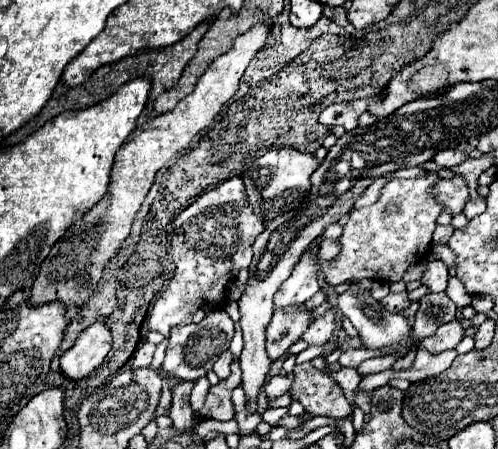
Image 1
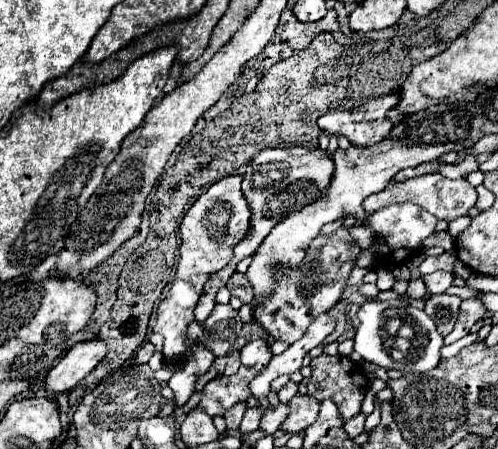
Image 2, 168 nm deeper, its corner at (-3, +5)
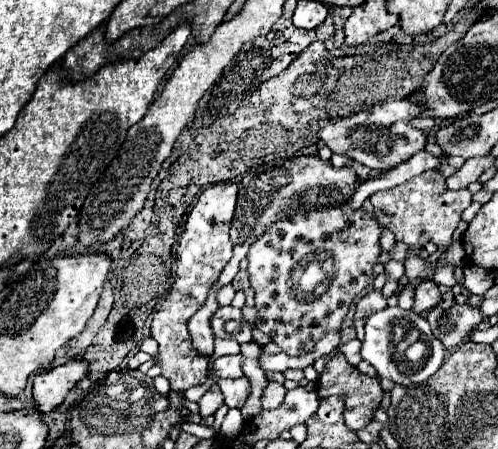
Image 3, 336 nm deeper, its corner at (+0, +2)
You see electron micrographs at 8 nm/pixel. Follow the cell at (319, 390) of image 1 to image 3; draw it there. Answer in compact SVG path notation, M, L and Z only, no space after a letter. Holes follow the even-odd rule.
M339 352L335 354L327 366L325 366L325 372L319 376L317 380L317 394L319 398L327 398L327 396L345 396L347 398L347 406L345 406L345 424L357 432L361 430L363 426L367 426L371 420L373 420L373 414L375 410L379 408L381 404L381 398L383 398L383 390L381 390L381 384L379 384L379 376L375 378L369 378L369 376L363 376L357 368L349 366L345 362L345 356Z

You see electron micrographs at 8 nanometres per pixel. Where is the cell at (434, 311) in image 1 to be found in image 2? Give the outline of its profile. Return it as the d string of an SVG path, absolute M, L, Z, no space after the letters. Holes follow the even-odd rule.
M442 293L442 295L430 295L426 299L426 315L436 323L436 329L440 335L448 335L456 323L456 317L458 317L458 309L460 309L460 303L462 299L456 297L456 295L448 295L448 293Z

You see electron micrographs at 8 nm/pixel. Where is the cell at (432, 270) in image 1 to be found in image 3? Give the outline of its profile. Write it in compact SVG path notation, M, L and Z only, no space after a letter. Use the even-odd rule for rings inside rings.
M423 282L417 290L415 290L415 304L413 304L413 310L417 314L423 314L431 308L435 308L439 302L441 302L441 292L437 288L435 282Z

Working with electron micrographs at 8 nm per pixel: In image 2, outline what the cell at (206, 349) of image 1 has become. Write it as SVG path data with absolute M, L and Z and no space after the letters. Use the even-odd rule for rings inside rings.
M216 305L206 319L206 323L192 321L186 331L186 353L182 359L192 359L196 345L204 345L214 353L214 357L224 357L230 345L236 341L236 335L242 329L242 321L232 305Z

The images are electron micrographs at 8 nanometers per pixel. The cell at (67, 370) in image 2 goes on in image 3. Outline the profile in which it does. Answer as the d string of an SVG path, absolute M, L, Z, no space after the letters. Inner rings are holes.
M69 360L63 366L41 372L33 380L33 400L41 414L51 412L59 404L63 404L67 392L85 376L87 362L85 360Z

